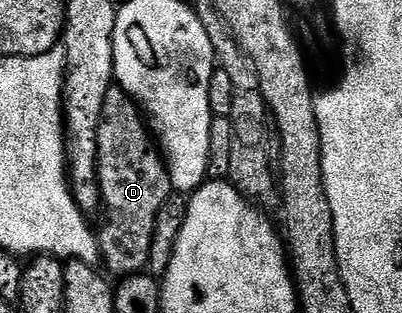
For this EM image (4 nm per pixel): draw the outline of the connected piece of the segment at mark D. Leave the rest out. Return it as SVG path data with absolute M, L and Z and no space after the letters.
M113 86L106 90L106 102L102 106L102 118L96 131L96 149L104 216L100 228L98 224L103 267L117 272L120 278L143 273L154 246L158 214L174 194L174 189L172 179L168 177L168 165L161 149L154 143L145 113L122 87Z

